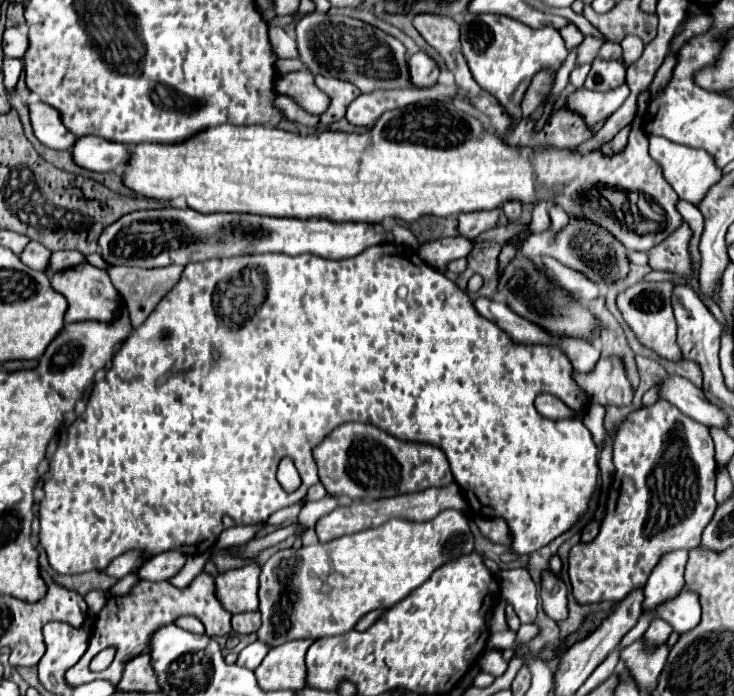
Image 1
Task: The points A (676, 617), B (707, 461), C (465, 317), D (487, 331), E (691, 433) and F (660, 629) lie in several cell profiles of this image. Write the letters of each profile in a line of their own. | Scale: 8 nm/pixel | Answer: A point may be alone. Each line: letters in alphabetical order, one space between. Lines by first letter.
A
B E
C D
F

